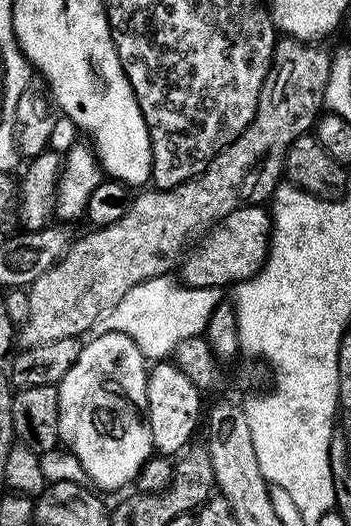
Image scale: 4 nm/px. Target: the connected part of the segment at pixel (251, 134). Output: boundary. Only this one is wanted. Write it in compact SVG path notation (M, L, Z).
M278 37L277 44L273 47L273 63L259 92L257 115L231 145L223 147L209 161L209 167L202 174L197 174L191 180L170 190L142 189L138 193L142 194L138 198L136 195L130 201L127 216L123 216L123 220L115 220L115 224L90 229L90 234L83 238L78 237L51 269L35 279L27 290L29 315L19 326L19 342L22 347L51 344L51 340L67 340L88 335L88 330L100 318L108 319L112 315L119 300L123 300L123 296L127 296L131 288L152 278L166 277L170 273L169 269L173 265L174 269L182 261L183 255L190 249L188 246L192 238L200 239L206 231L241 206L261 204L272 199L274 190L283 178L285 154L291 148L291 144L299 140L299 136L310 133L316 127L323 110L324 92L332 60L330 51L320 50L319 47L320 45L301 42L297 38Z

